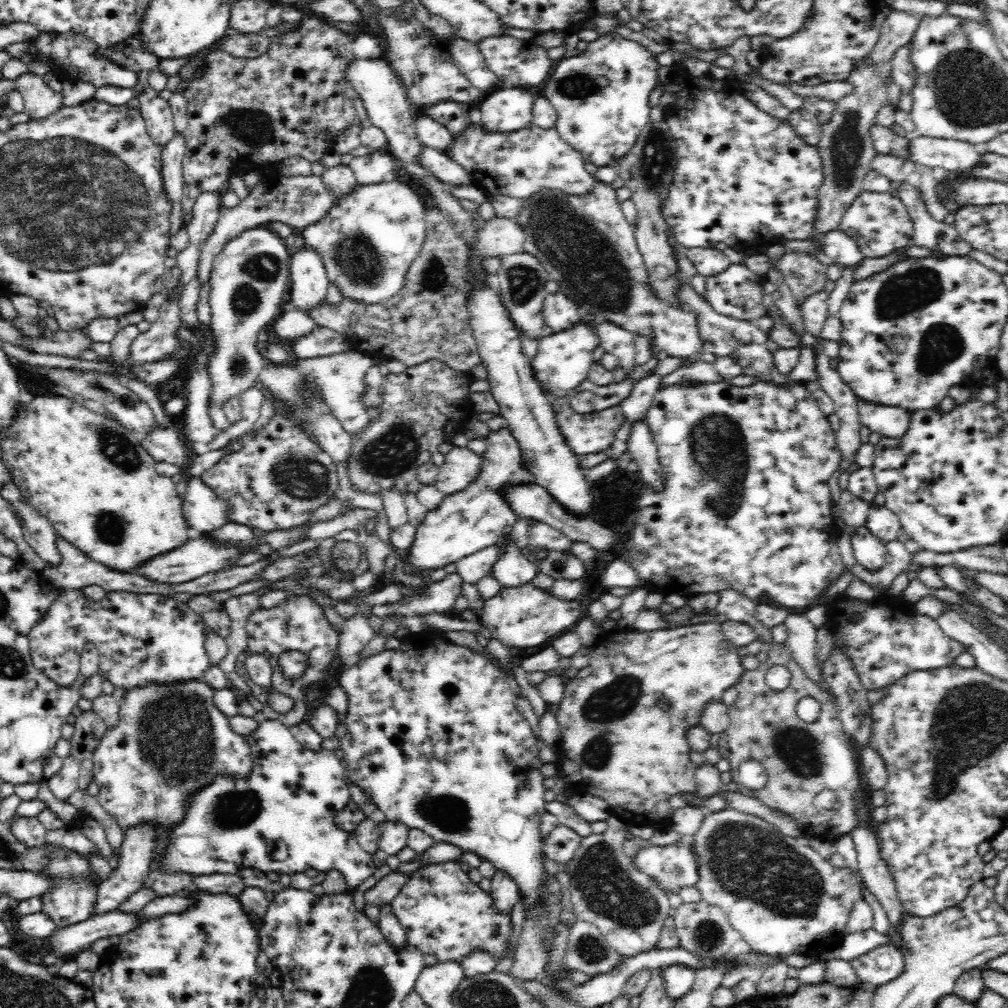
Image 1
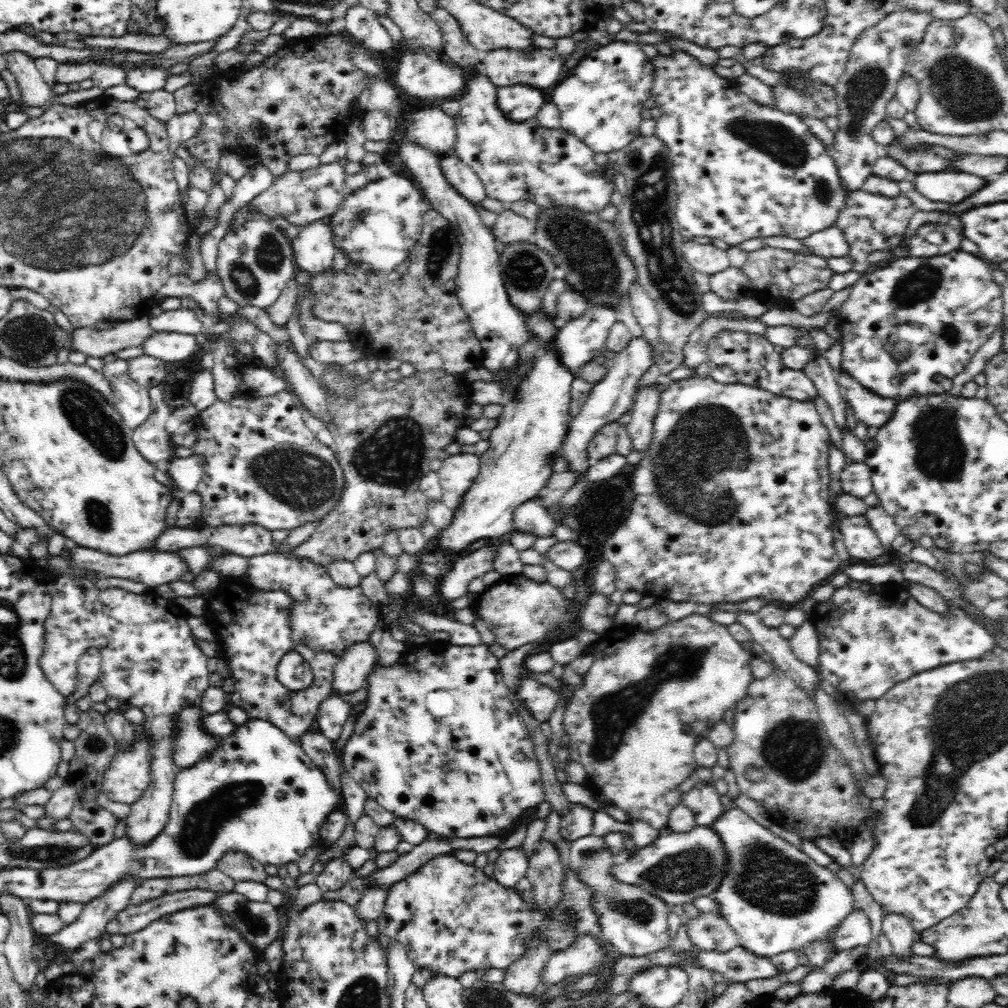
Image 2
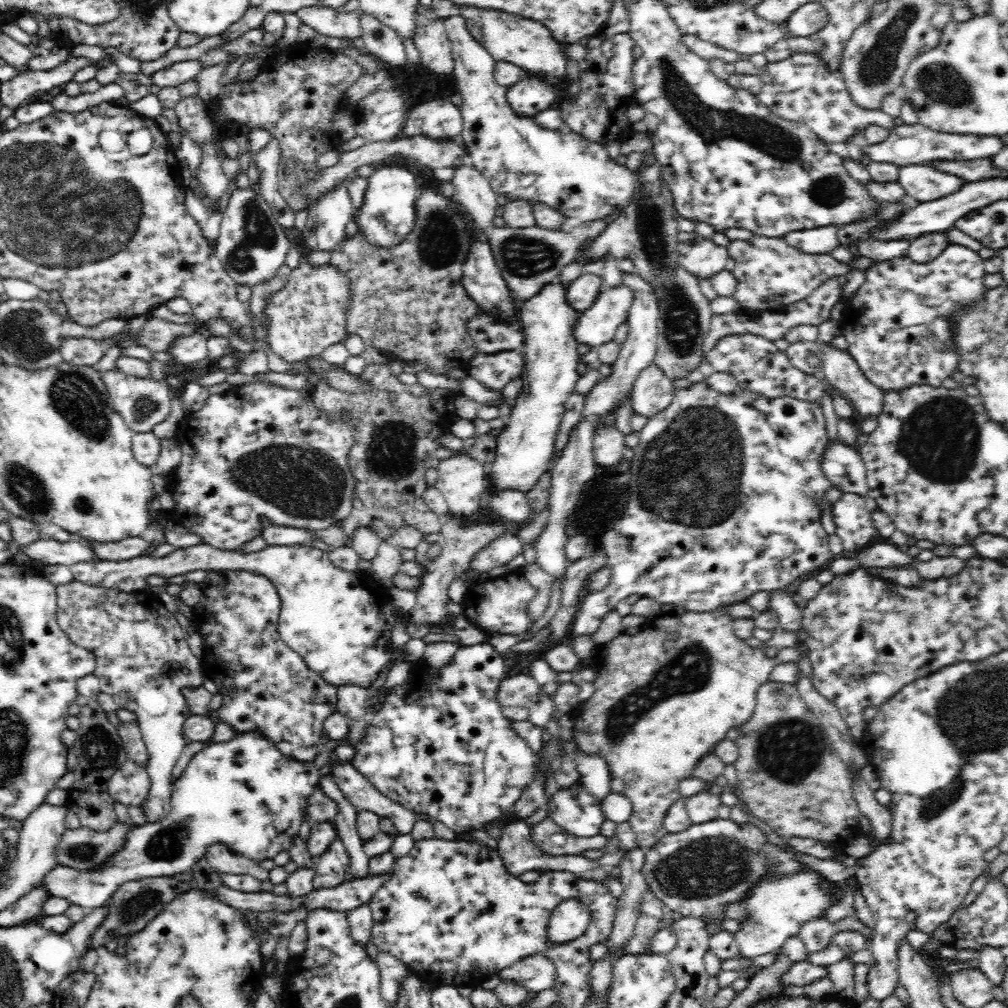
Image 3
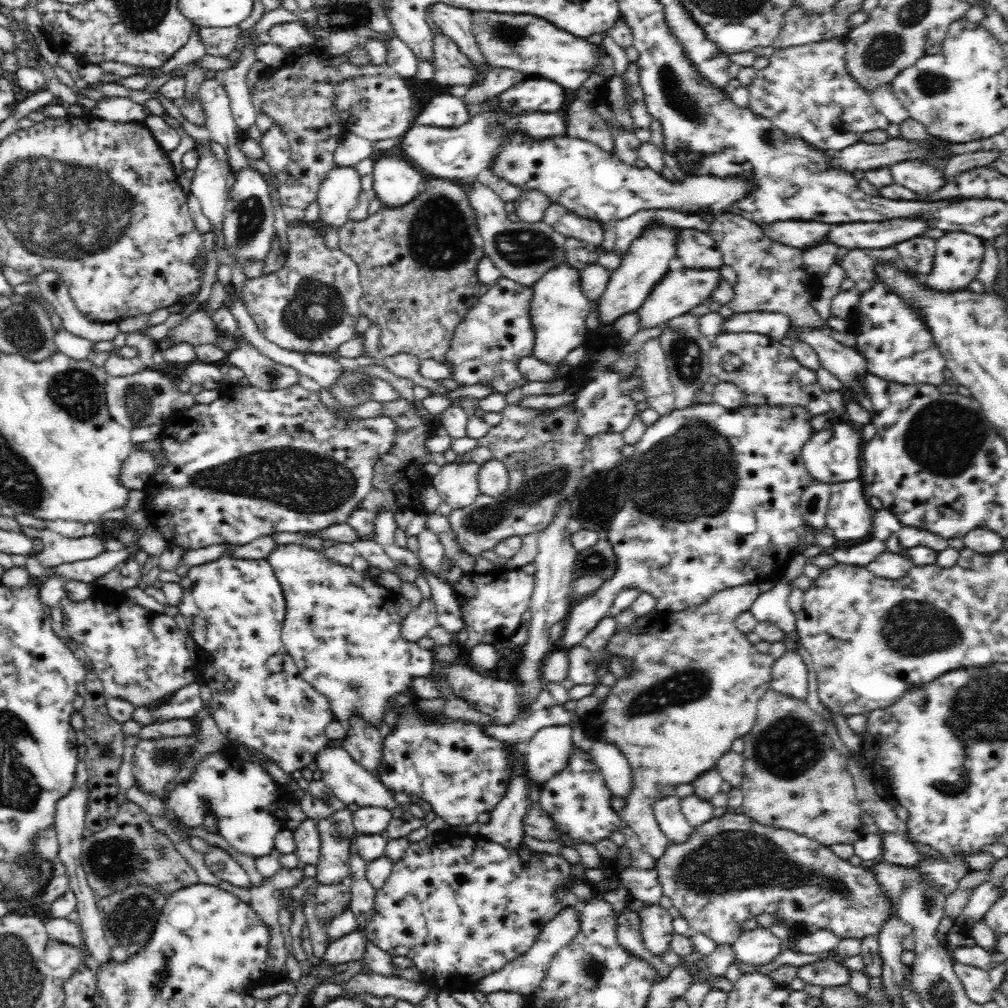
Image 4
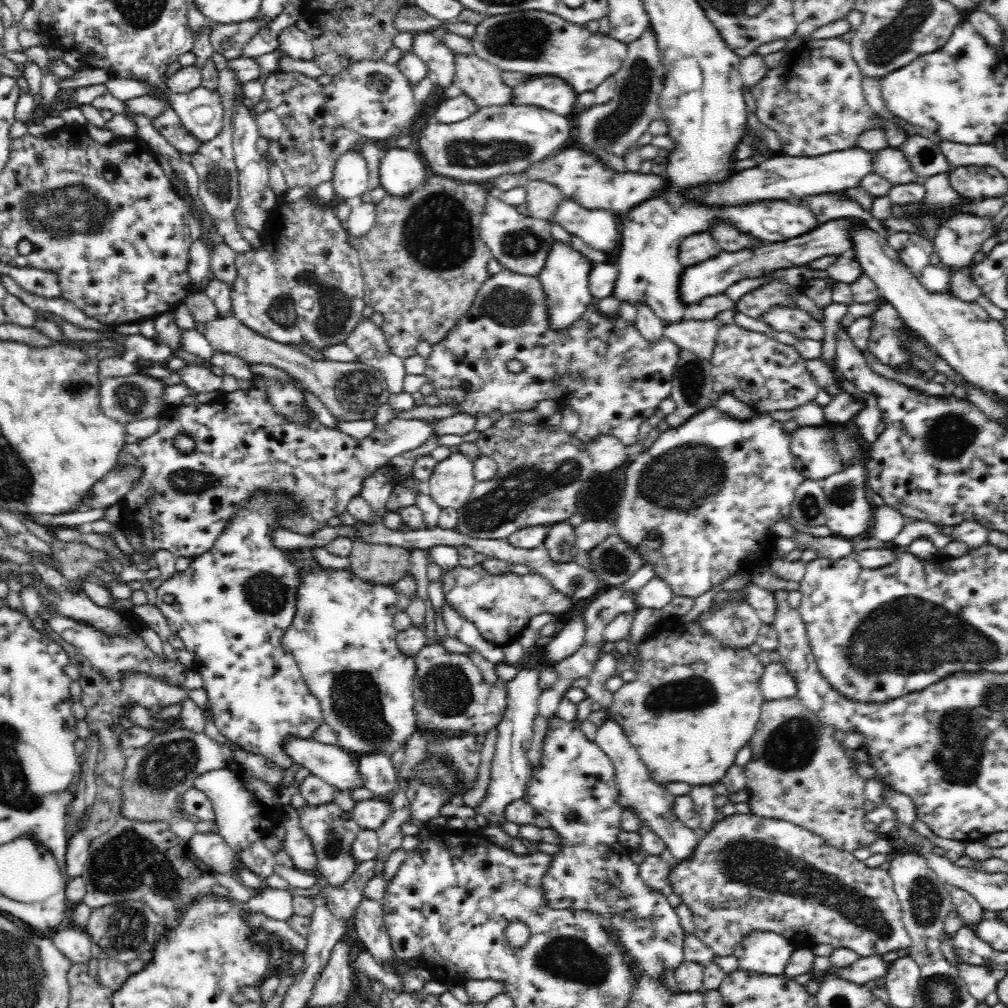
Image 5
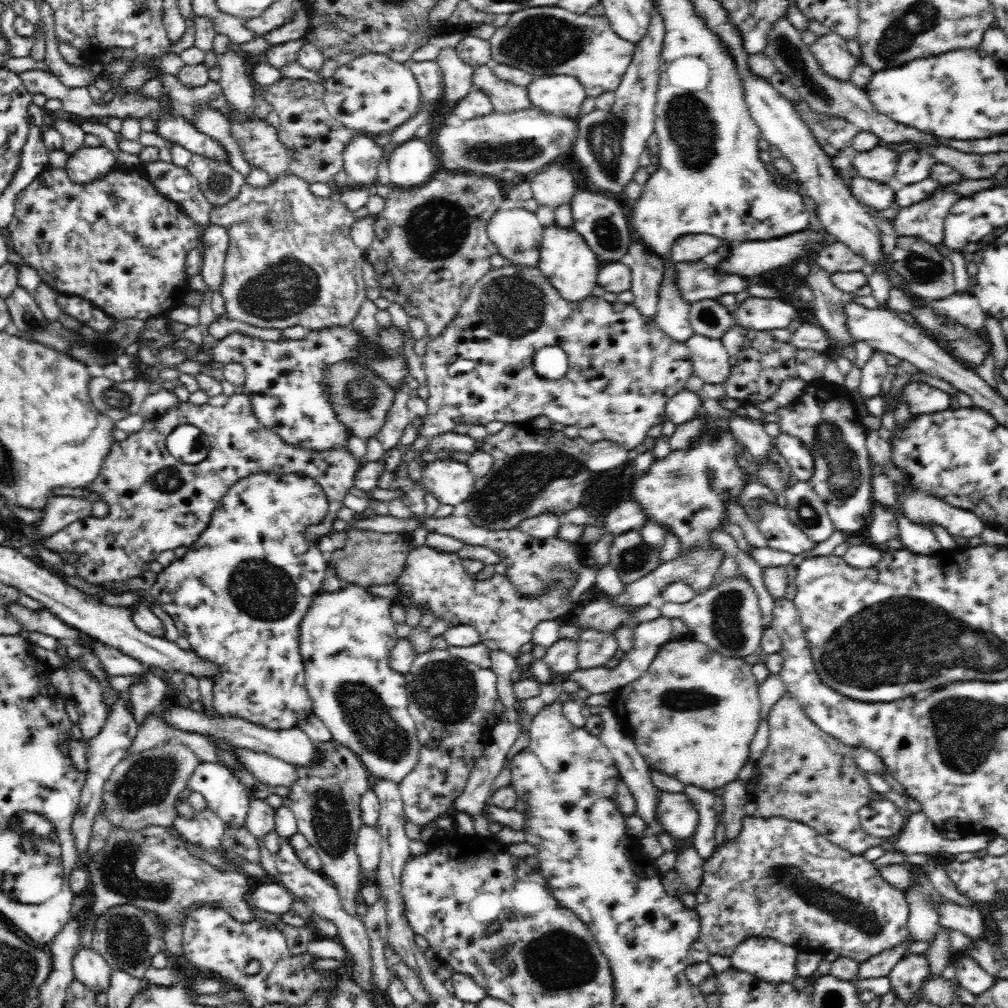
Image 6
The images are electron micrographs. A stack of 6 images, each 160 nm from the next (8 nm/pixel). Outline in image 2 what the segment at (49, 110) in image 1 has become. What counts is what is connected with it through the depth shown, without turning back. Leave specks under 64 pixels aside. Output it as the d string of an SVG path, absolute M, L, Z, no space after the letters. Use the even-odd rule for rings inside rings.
M18 51L9 52L5 54L5 57L7 69L15 76L21 94L20 101L24 106L50 108L54 105L63 104L76 107L84 101L92 100L92 98L103 94L103 90L98 87L67 91L63 95L56 94L52 91L52 87L42 79L32 57Z

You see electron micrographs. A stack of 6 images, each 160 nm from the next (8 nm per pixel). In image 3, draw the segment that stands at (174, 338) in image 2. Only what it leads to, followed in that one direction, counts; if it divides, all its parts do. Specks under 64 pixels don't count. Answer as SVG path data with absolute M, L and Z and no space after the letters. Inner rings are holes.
M203 330L197 333L178 336L170 346L168 353L179 365L189 365L204 360L208 356L208 334Z

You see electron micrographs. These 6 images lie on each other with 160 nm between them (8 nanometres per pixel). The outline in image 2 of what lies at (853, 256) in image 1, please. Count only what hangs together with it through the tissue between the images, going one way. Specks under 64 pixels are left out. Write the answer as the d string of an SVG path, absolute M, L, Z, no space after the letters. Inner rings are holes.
M835 225L815 232L802 242L813 250L813 254L829 258L844 258L849 256L849 244L841 228Z

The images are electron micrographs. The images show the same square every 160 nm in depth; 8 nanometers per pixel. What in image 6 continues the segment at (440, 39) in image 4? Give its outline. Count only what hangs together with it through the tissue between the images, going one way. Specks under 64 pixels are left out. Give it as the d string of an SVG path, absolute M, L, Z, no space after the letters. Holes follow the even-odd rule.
M489 62L472 68L472 86L488 95L496 112L514 112L530 108L526 87L502 80L496 73L494 64Z

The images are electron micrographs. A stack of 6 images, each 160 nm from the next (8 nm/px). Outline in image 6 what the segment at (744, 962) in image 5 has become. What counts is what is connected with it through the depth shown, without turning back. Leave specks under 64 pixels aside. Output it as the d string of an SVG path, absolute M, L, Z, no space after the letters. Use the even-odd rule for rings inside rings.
M752 937L738 944L731 954L732 968L750 972L764 981L774 983L790 982L797 978L796 960L799 952L794 947L788 946L779 940L766 937Z

